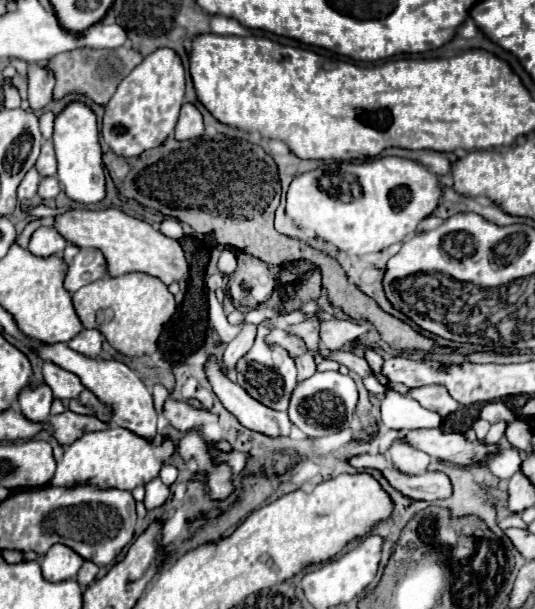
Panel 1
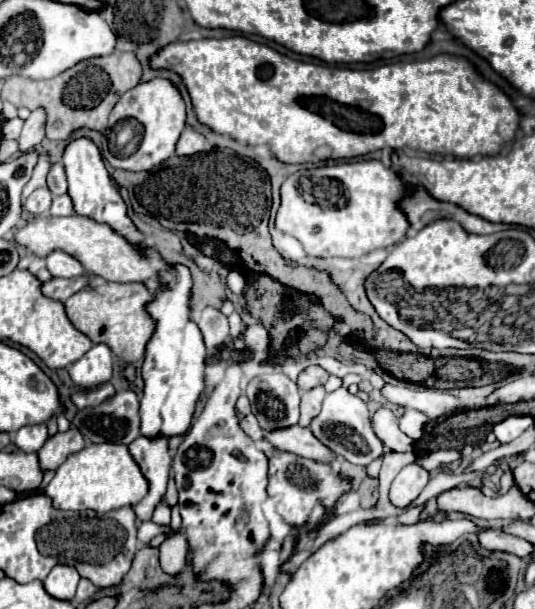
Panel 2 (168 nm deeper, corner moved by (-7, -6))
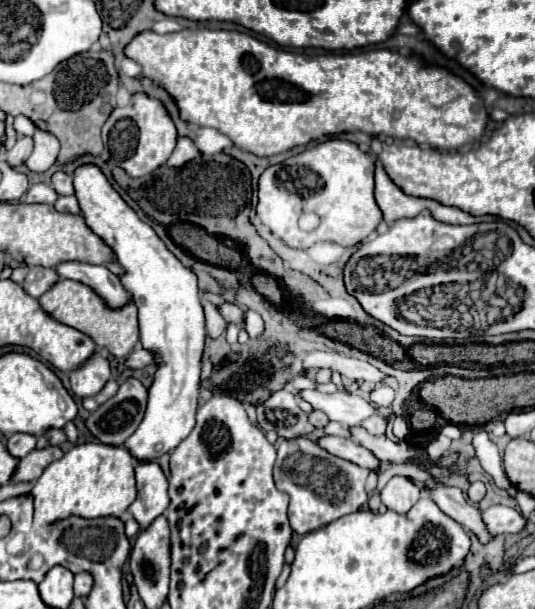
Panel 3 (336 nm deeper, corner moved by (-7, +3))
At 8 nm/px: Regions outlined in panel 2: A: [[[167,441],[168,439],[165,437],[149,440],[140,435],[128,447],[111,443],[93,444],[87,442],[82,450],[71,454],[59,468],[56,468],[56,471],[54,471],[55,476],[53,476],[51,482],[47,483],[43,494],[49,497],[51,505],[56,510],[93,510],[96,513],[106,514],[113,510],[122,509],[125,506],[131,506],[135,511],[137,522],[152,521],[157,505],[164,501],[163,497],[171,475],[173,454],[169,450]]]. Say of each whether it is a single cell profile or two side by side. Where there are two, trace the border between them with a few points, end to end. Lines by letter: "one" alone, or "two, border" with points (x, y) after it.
A: two, border (128, 447), (127, 449), (147, 485), (147, 491), (144, 496), (132, 507)

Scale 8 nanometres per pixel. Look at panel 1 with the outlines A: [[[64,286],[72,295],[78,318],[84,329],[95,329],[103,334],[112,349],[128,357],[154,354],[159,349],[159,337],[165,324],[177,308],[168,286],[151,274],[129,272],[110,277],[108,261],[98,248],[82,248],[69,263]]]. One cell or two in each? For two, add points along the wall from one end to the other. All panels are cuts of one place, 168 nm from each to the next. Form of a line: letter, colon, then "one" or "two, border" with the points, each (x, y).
A: two, border (108, 275), (83, 285), (73, 293)

